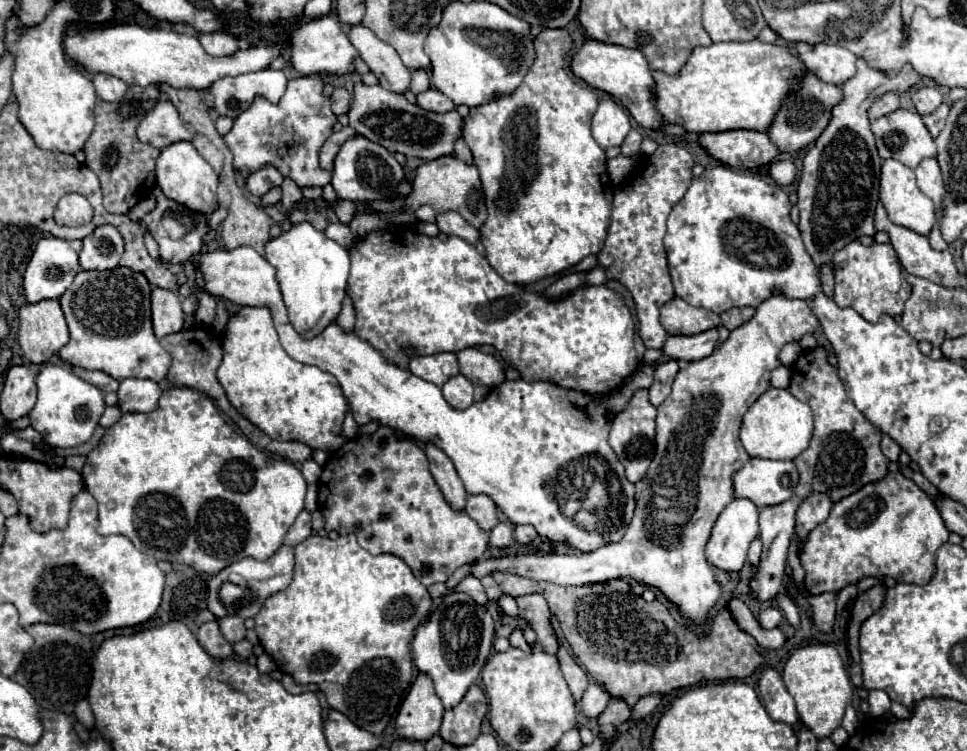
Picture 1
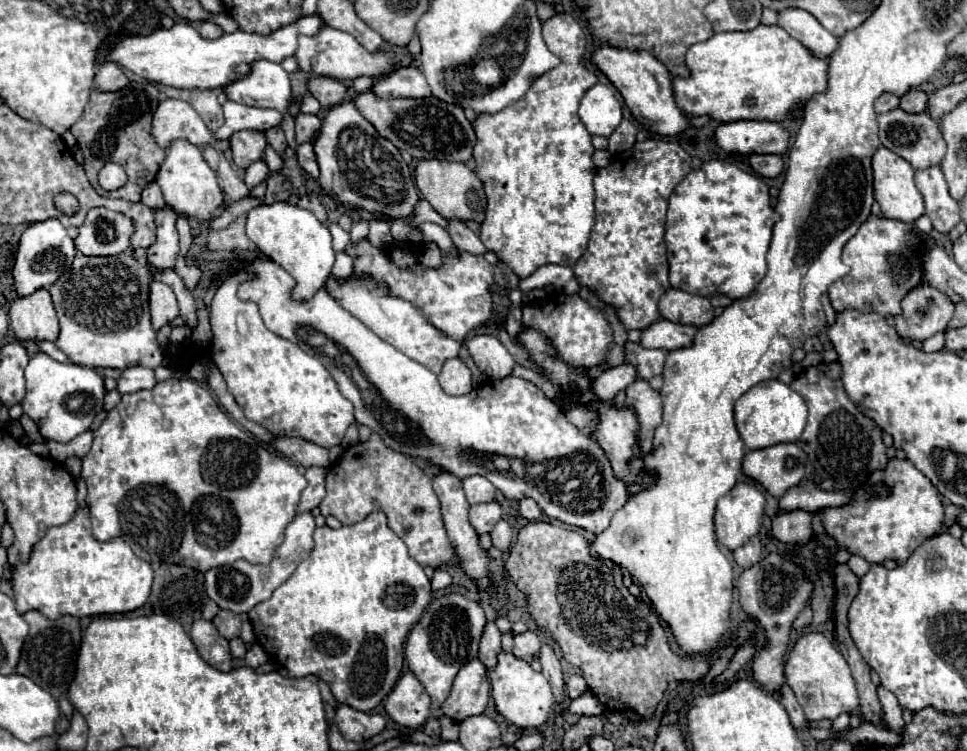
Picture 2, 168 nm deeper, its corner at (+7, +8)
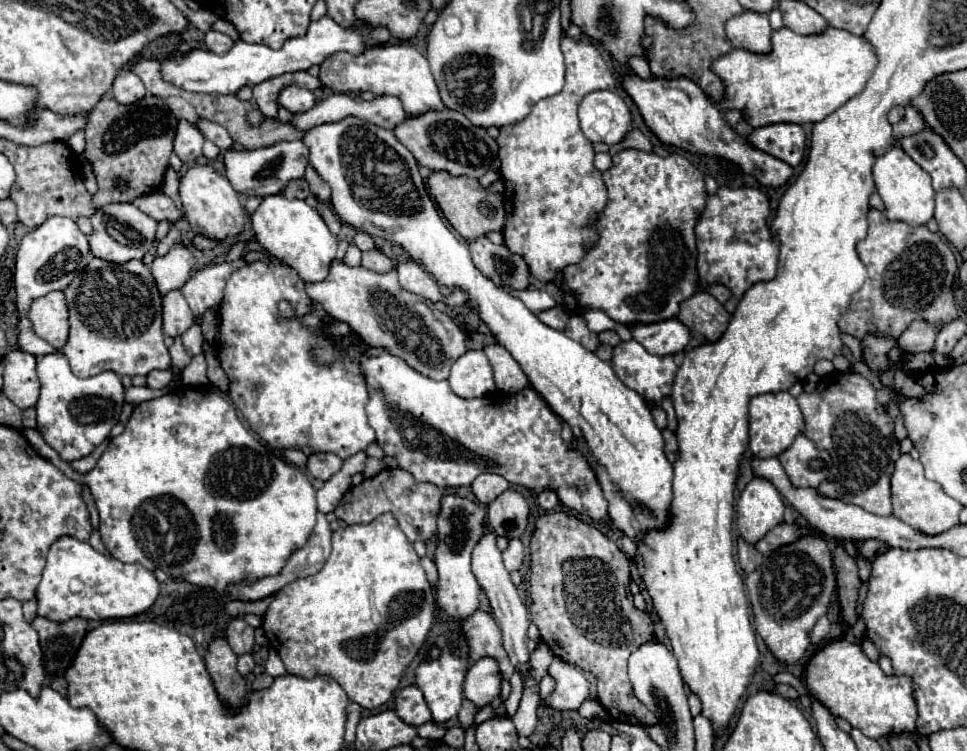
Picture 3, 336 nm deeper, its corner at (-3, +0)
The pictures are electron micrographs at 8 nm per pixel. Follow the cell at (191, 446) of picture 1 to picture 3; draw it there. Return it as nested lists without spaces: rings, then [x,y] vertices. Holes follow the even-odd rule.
[[[183,388],[171,394],[163,394],[155,400],[147,400],[141,402],[133,416],[129,418],[125,432],[121,436],[115,436],[109,444],[109,448],[103,452],[103,456],[99,458],[97,466],[87,472],[81,474],[73,470],[70,463],[61,460],[59,454],[55,452],[43,439],[39,431],[35,428],[25,428],[23,434],[27,438],[31,446],[46,460],[57,466],[67,477],[75,480],[80,484],[86,484],[91,490],[91,496],[95,500],[95,506],[99,510],[99,534],[103,544],[107,546],[107,550],[113,554],[113,558],[121,560],[121,562],[139,562],[143,566],[147,566],[147,570],[155,570],[161,568],[163,572],[177,576],[177,578],[187,578],[187,582],[195,584],[195,586],[209,586],[215,588],[219,594],[227,594],[227,586],[237,584],[237,582],[245,582],[245,584],[253,584],[255,580],[267,578],[267,576],[275,576],[283,570],[285,562],[289,560],[289,556],[303,548],[313,526],[315,526],[315,516],[317,516],[317,504],[315,504],[315,488],[311,486],[309,478],[293,464],[283,462],[277,456],[271,456],[269,460],[269,448],[255,438],[237,418],[235,406],[231,402],[227,402],[227,398],[219,396],[219,390],[201,390],[201,388]]]

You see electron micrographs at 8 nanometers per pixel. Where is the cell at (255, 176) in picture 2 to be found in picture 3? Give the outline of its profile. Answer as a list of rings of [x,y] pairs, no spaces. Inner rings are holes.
[[[301,140],[277,142],[275,146],[263,146],[259,150],[227,150],[223,154],[225,174],[231,186],[245,196],[269,196],[279,194],[291,180],[299,180],[307,168],[309,150]]]

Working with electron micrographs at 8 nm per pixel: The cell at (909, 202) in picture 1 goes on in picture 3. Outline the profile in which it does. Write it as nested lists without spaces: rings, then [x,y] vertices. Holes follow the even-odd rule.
[[[899,144],[891,146],[891,150],[887,150],[883,156],[875,160],[873,182],[875,182],[877,194],[885,204],[887,218],[907,222],[909,226],[921,226],[929,218],[933,218],[935,190],[931,186],[931,176],[917,162],[913,162]]]

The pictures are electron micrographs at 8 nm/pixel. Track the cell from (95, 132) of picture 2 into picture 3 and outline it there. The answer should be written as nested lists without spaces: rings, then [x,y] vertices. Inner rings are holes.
[[[149,94],[129,106],[101,98],[89,116],[85,128],[87,146],[81,154],[91,164],[99,186],[93,196],[93,206],[103,208],[111,202],[131,202],[137,196],[157,192],[163,184],[163,174],[173,152],[175,130],[177,118],[163,98]],[[117,180],[125,182],[125,190],[119,190]]]

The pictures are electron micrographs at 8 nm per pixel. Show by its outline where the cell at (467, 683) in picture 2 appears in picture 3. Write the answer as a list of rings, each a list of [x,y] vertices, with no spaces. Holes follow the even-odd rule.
[[[479,658],[465,674],[463,694],[475,706],[483,708],[493,702],[501,690],[501,672],[495,658]]]

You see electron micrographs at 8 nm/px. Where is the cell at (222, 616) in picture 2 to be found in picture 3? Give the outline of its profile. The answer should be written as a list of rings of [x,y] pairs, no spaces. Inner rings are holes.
[[[235,618],[227,630],[225,630],[225,638],[231,646],[231,650],[239,656],[239,654],[247,654],[247,652],[253,652],[253,644],[255,644],[255,638],[253,638],[253,628],[241,620],[241,618]]]

